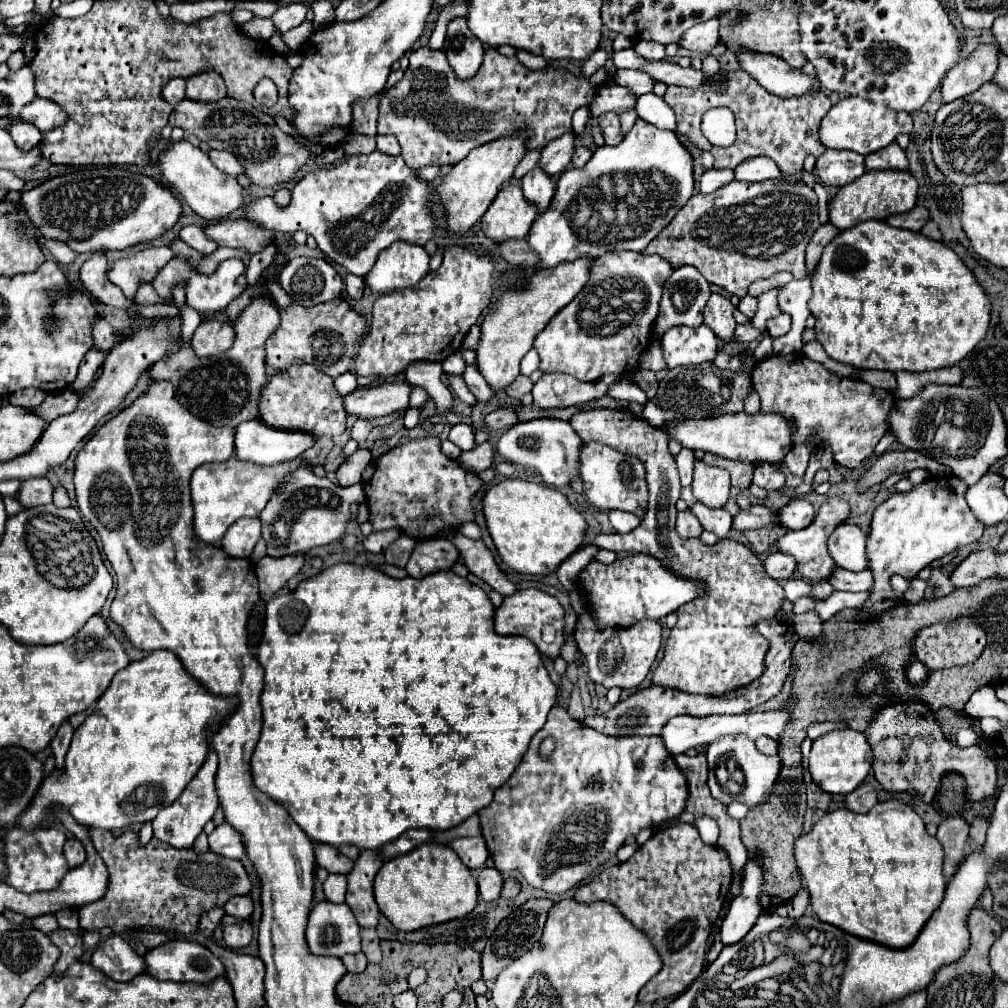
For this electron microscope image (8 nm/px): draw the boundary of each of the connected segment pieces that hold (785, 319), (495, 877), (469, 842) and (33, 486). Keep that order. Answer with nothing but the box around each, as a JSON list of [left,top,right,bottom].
[[768,313,790,339],[478,867,504,901],[448,837,488,869],[18,479,52,507]]

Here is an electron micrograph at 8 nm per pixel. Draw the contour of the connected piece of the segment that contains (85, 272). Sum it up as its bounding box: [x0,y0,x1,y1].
[80,253,124,307]

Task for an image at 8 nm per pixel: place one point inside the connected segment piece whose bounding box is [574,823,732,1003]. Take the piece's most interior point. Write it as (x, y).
(672, 889)

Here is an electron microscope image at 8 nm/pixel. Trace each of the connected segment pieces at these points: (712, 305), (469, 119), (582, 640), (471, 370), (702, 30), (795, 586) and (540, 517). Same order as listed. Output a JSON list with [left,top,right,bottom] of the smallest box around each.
[[704,293,736,341],[378,47,608,169],[576,611,662,689],[462,365,492,401],[680,19,718,53],[784,579,812,601],[482,479,584,573]]

